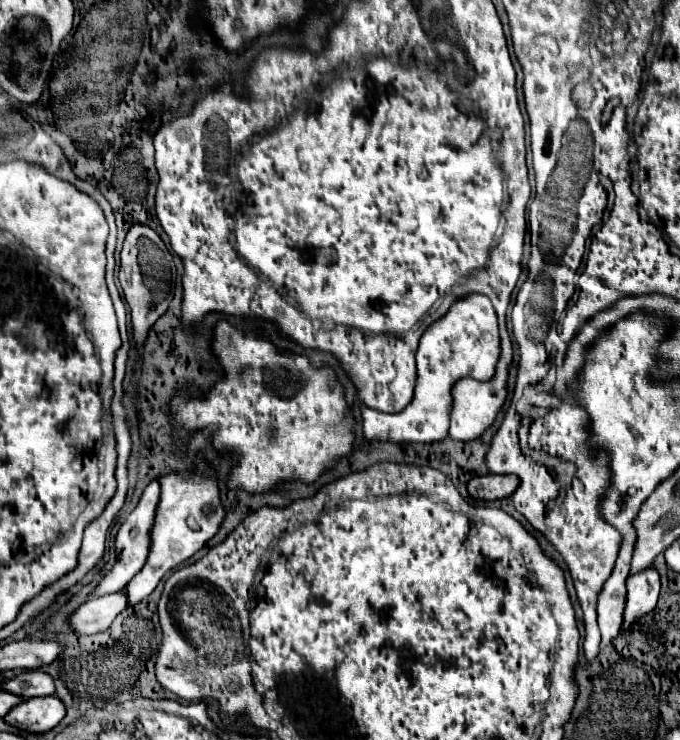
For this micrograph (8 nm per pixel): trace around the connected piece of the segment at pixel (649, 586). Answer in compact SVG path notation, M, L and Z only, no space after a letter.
M647 569L645 573L637 573L627 579L627 601L623 611L621 633L631 631L637 619L645 617L655 609L659 585L659 573L655 569Z

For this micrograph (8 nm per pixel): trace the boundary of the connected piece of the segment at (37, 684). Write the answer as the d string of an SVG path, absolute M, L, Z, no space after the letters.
M25 671L9 681L5 681L1 685L3 691L19 695L23 699L31 699L31 697L47 697L55 693L55 685L53 679L47 673L41 671Z

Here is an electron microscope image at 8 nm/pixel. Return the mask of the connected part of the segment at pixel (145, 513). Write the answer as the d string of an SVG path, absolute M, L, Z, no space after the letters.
M153 481L153 483L145 489L145 493L143 493L139 505L135 507L135 511L133 511L133 513L125 519L125 523L121 525L121 529L119 529L119 533L117 533L117 539L115 539L117 563L111 567L111 571L107 571L107 573L103 575L103 579L101 579L101 581L97 583L97 587L91 591L91 597L105 597L105 595L117 593L119 589L123 589L123 587L131 581L131 577L133 577L135 573L141 571L141 567L143 567L143 563L145 563L145 559L147 559L147 553L149 553L149 529L151 529L151 525L153 525L157 501L159 501L159 483Z

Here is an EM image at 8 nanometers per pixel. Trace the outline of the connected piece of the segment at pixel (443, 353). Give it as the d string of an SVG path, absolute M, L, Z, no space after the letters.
M469 293L467 297L455 299L449 311L431 323L417 351L417 389L413 403L395 415L381 413L363 407L363 433L367 439L381 441L417 441L429 443L447 437L449 411L451 411L451 385L461 377L473 377L477 381L487 381L495 373L495 363L499 357L499 331L497 313L487 295Z

